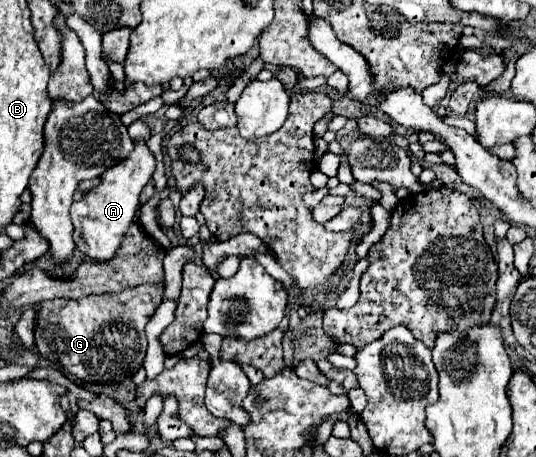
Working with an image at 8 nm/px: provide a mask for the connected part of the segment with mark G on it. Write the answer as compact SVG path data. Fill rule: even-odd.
M145 284L139 288L127 288L115 294L101 294L101 296L85 296L83 300L65 300L53 298L41 302L39 322L35 328L35 346L43 360L57 364L61 370L77 376L81 382L93 386L117 386L123 382L131 382L131 376L141 368L145 350L147 350L147 336L145 324L157 310L163 300L165 286L163 284Z

